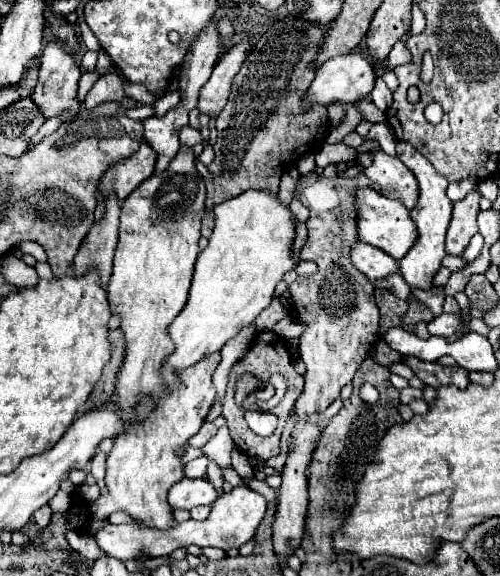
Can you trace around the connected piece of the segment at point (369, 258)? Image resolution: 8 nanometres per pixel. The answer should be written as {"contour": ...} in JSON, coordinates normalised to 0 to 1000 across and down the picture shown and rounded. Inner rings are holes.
{"contour":[[[734,422],[706,425],[702,453],[742,488],[770,484],[794,470],[794,453],[782,443],[766,439],[762,432],[754,432],[746,425],[734,425]]]}

